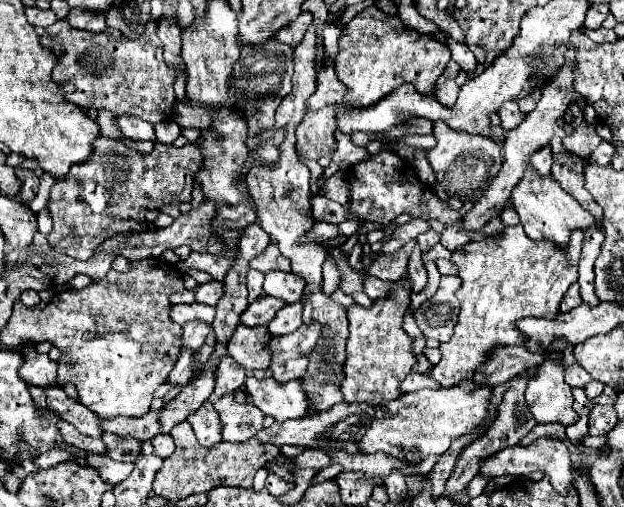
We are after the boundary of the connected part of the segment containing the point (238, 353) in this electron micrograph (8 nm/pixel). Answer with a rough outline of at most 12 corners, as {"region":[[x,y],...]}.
{"region":[[239,324],[227,344],[247,370],[267,370],[267,328]]}

